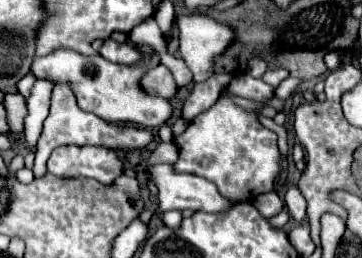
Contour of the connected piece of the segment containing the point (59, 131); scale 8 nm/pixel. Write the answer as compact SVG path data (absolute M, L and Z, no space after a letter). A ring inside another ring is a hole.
M57 84L53 88L53 96L51 96L51 112L45 118L43 124L43 132L37 144L37 154L35 154L35 166L33 166L33 174L35 178L45 176L47 174L47 158L49 154L57 148L57 146L67 145L100 145L105 148L143 148L153 140L153 132L145 130L145 128L133 128L133 126L117 126L111 122L101 120L95 114L77 110L77 100L73 96L73 90L69 88L69 84Z

